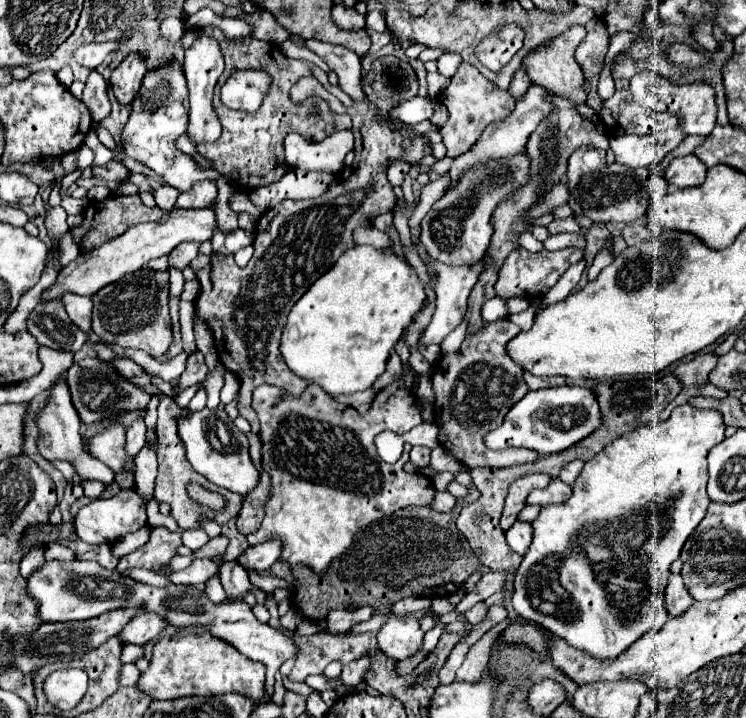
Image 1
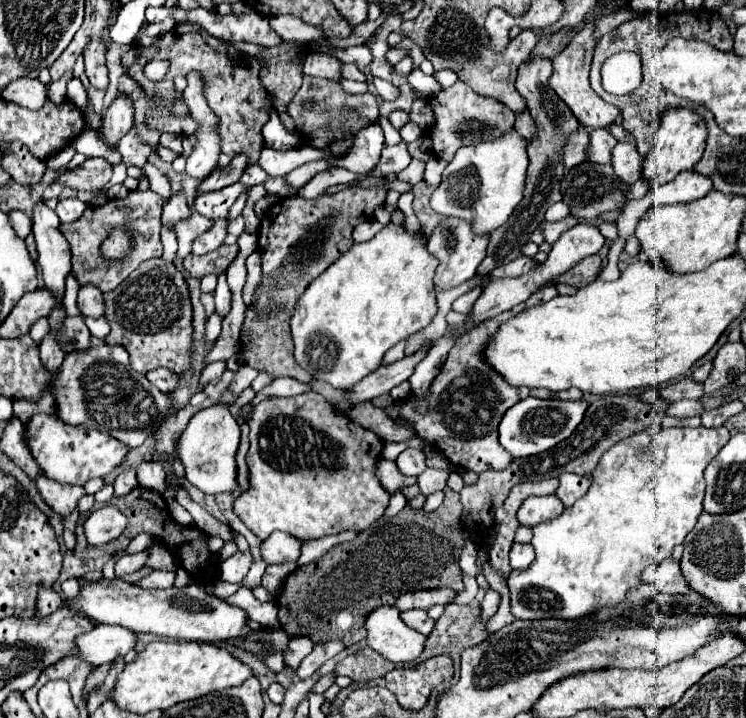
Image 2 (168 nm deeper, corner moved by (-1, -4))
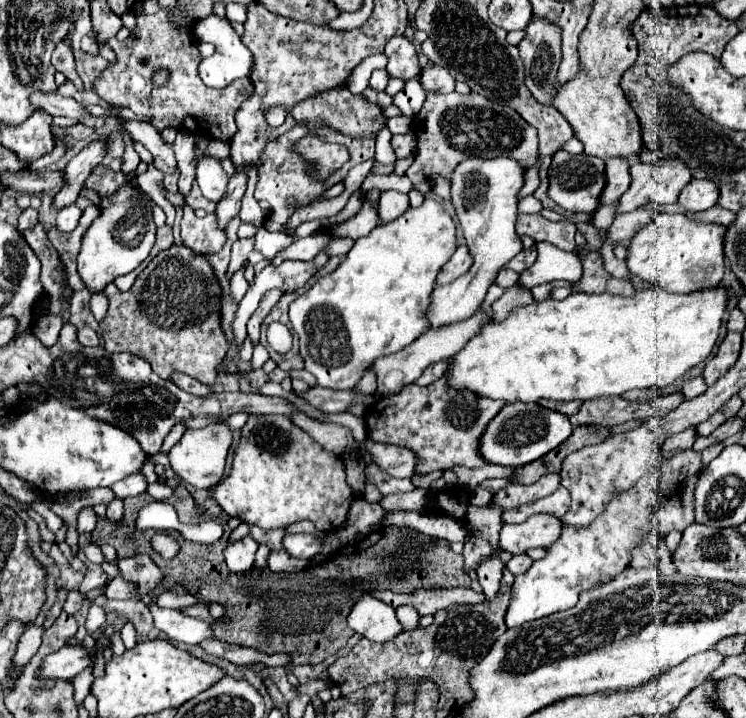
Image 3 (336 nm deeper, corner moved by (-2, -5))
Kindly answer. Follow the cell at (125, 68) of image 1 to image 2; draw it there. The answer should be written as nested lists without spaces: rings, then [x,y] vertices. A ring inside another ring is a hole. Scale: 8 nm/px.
[[[117,96],[101,118],[99,136],[109,148],[117,148],[117,142],[133,128],[133,104],[127,98]]]

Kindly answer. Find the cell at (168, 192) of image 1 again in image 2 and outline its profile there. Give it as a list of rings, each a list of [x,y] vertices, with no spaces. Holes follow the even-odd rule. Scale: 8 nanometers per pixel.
[[[145,164],[143,166],[143,172],[147,174],[147,180],[149,180],[149,186],[151,186],[151,190],[153,192],[157,192],[157,194],[161,194],[165,200],[173,194],[171,192],[171,188],[169,188],[169,180],[167,180],[167,176],[165,174],[161,174],[153,164]]]

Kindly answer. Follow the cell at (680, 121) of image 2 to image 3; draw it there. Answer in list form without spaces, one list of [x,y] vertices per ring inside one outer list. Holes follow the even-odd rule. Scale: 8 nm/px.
[[[666,157],[656,163],[644,165],[642,161],[632,163],[630,167],[632,185],[620,197],[620,205],[616,213],[634,211],[646,203],[676,203],[678,193],[692,179],[692,173],[680,157]]]

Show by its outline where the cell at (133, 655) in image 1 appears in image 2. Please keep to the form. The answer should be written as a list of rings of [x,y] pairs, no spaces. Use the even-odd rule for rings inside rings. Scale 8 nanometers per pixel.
[[[112,663],[103,664],[93,670],[91,675],[87,678],[85,688],[83,691],[84,700],[87,702],[89,692],[96,686],[101,685],[106,678]]]

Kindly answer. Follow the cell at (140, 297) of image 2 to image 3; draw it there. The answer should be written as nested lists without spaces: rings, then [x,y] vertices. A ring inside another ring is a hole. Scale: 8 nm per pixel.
[[[172,245],[168,251],[158,253],[148,263],[148,267],[138,275],[138,279],[130,291],[122,293],[116,289],[114,283],[110,283],[104,289],[104,293],[110,303],[108,313],[100,323],[106,351],[110,351],[110,353],[130,351],[130,353],[146,359],[152,365],[152,371],[156,375],[160,375],[162,379],[168,379],[170,373],[174,373],[174,371],[182,371],[182,373],[198,379],[204,385],[214,385],[218,367],[222,365],[226,351],[228,351],[228,341],[224,339],[224,333],[220,329],[220,313],[218,313],[220,285],[212,273],[210,265],[200,255],[194,255],[194,251],[188,247]]]

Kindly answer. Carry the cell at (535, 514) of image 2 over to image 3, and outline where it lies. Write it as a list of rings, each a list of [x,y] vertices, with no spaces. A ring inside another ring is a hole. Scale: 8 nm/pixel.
[[[550,513],[530,515],[520,525],[504,523],[500,531],[500,547],[514,555],[530,547],[548,547],[558,539],[562,521]]]

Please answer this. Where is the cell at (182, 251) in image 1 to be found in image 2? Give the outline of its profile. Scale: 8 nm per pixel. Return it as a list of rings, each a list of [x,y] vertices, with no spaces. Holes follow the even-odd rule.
[[[213,220],[213,226],[195,238],[193,254],[203,254],[203,252],[197,252],[195,248],[211,248],[211,250],[219,248],[225,236],[227,236],[227,220]]]

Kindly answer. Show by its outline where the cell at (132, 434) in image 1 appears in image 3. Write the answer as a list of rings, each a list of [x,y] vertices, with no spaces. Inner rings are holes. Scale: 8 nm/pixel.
[[[116,497],[108,503],[108,509],[106,509],[106,517],[114,519],[114,521],[120,521],[122,519],[122,513],[124,513],[124,499]]]

